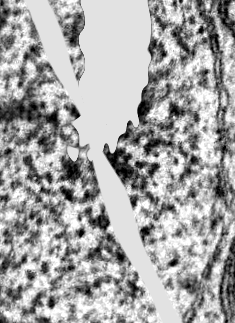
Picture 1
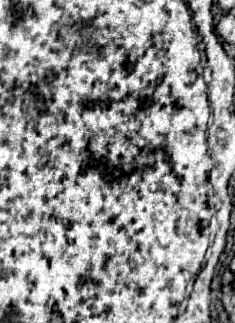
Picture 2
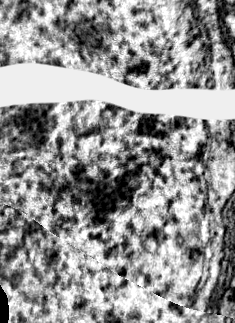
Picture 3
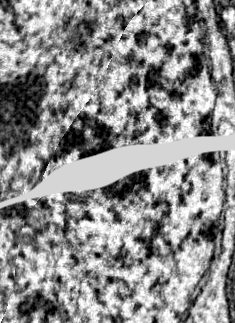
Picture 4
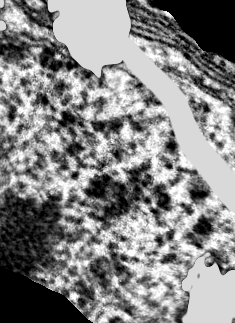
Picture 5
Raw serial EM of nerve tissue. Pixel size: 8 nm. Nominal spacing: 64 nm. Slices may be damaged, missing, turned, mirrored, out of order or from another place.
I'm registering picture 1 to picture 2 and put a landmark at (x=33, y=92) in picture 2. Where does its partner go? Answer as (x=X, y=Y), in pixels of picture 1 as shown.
(x=22, y=97)

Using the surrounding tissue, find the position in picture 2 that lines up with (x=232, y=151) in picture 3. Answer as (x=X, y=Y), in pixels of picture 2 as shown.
(x=234, y=126)

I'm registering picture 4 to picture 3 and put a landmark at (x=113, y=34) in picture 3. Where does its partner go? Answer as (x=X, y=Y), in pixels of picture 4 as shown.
(x=100, y=23)

